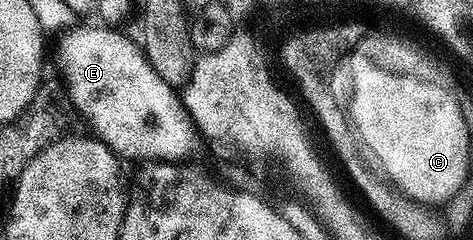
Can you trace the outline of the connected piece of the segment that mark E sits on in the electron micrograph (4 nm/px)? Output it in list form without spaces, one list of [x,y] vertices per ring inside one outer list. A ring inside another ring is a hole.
[[[76,25],[65,30],[61,34],[63,36],[56,51],[56,63],[66,85],[68,97],[77,113],[90,127],[89,132],[126,161],[130,159],[138,161],[137,163],[182,163],[189,160],[186,158],[204,145],[204,141],[179,92],[167,85],[166,81],[162,81],[162,77],[155,72],[137,42],[135,44],[117,28],[96,25]]]

